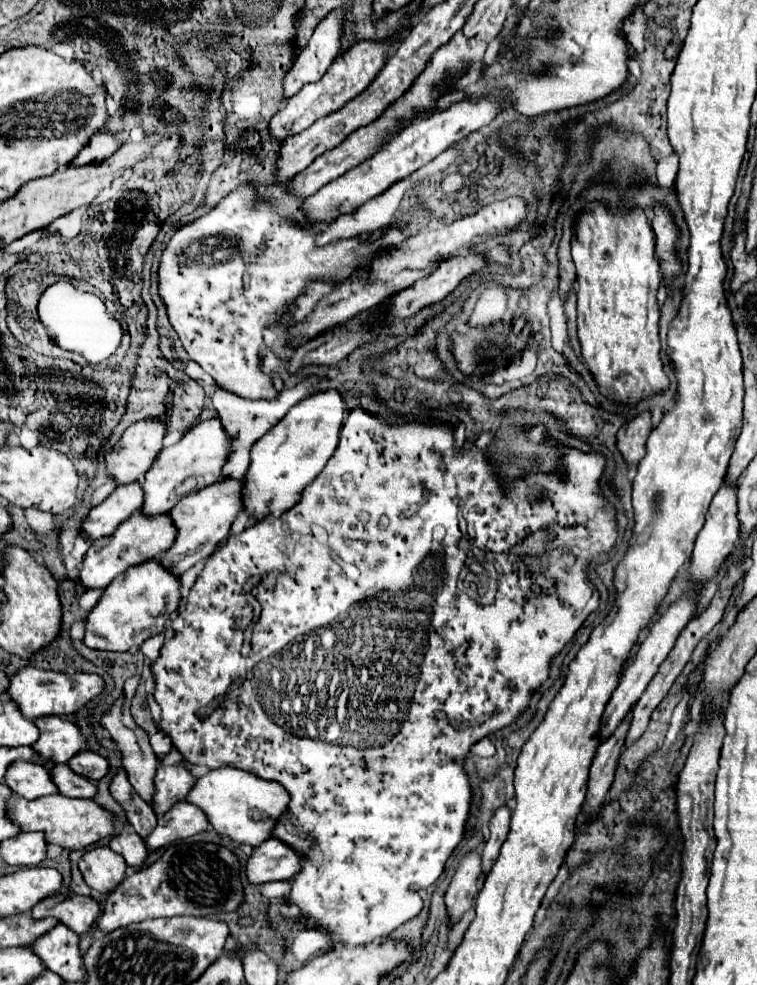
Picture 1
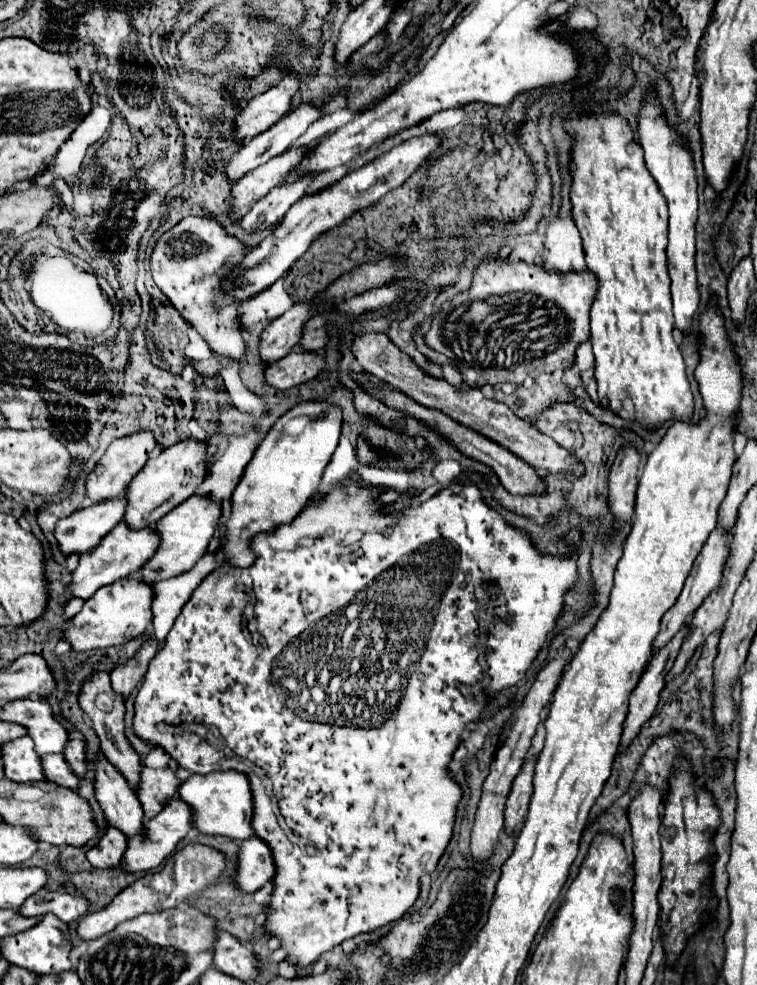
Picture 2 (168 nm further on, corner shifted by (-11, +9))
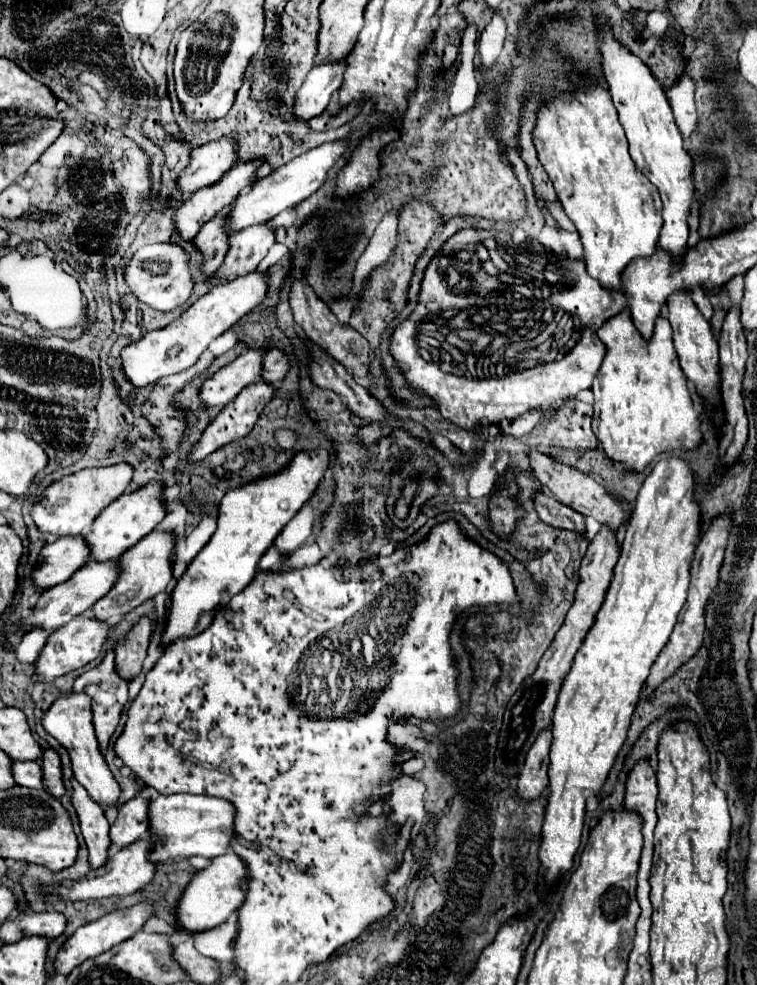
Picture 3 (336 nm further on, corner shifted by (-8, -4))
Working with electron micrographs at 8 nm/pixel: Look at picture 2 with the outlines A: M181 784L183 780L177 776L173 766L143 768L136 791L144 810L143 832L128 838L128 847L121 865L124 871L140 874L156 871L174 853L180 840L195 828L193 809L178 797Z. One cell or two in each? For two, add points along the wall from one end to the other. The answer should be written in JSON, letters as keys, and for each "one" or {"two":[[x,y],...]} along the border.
{"A":{"two":[[177,797],[173,797],[153,817],[145,820]]}}

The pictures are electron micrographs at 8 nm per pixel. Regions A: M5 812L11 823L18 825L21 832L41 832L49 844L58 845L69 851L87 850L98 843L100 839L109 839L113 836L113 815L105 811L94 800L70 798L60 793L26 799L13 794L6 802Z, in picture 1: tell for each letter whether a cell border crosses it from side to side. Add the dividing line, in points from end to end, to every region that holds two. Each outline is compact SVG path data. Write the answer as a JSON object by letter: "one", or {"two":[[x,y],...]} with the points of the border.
{"A":"one"}

